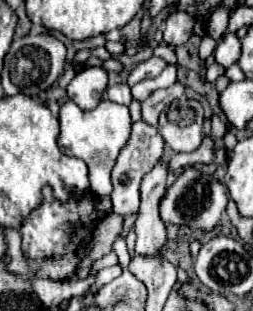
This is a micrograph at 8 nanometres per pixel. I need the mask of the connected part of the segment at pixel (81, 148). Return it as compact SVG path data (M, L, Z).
M62 99L58 103L60 103L60 135L58 135L60 151L64 155L80 157L88 165L90 189L96 195L110 195L113 190L110 173L114 167L114 161L116 161L120 149L126 145L126 139L130 137L132 121L130 121L128 107L108 101L108 99L102 99L90 111L82 111L70 99Z

